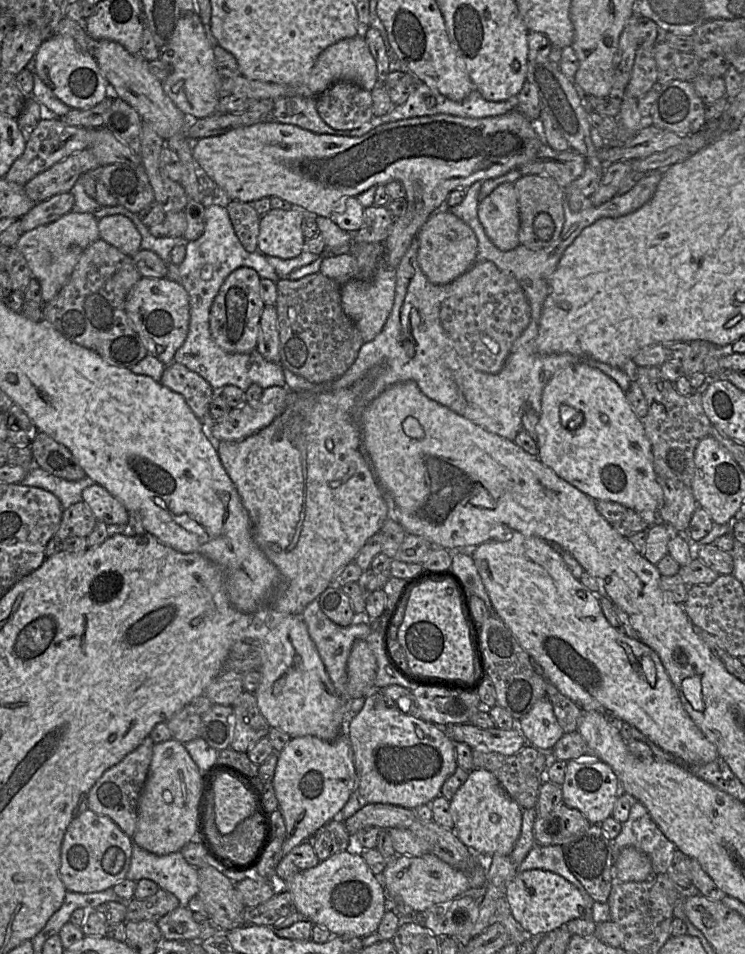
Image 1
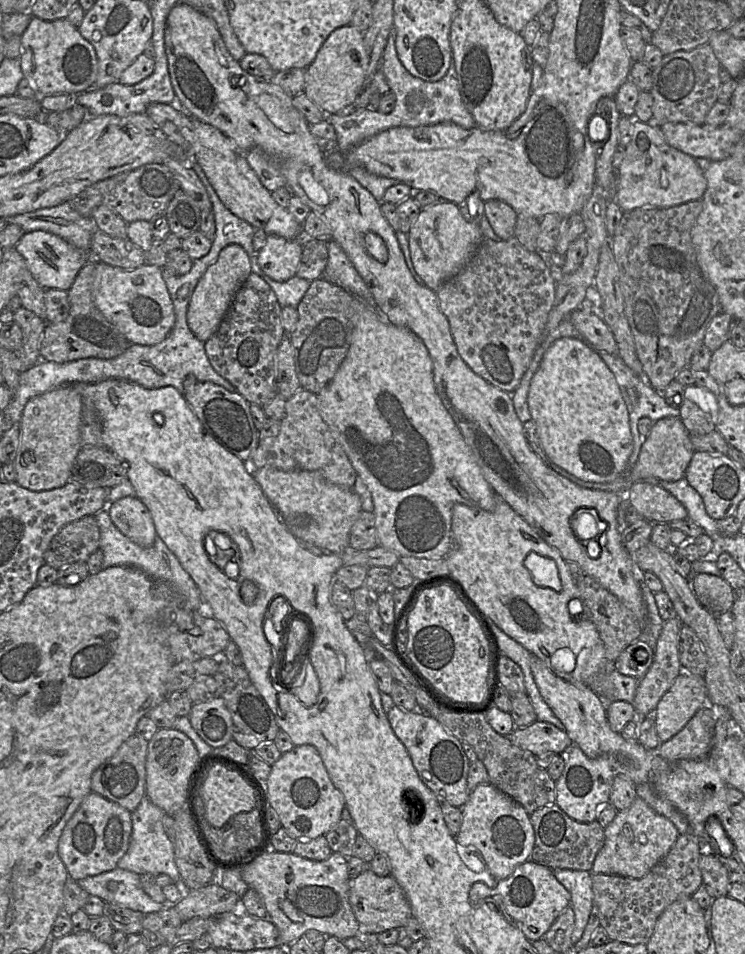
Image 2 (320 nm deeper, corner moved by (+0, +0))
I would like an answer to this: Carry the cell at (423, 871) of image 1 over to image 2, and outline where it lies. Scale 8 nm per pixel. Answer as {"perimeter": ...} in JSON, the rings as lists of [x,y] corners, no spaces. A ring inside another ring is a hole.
{"perimeter":[[[370,869],[350,879],[349,900],[359,929],[367,934],[379,934],[389,929],[403,929],[410,918],[412,909],[405,891],[390,874],[379,876]]]}

